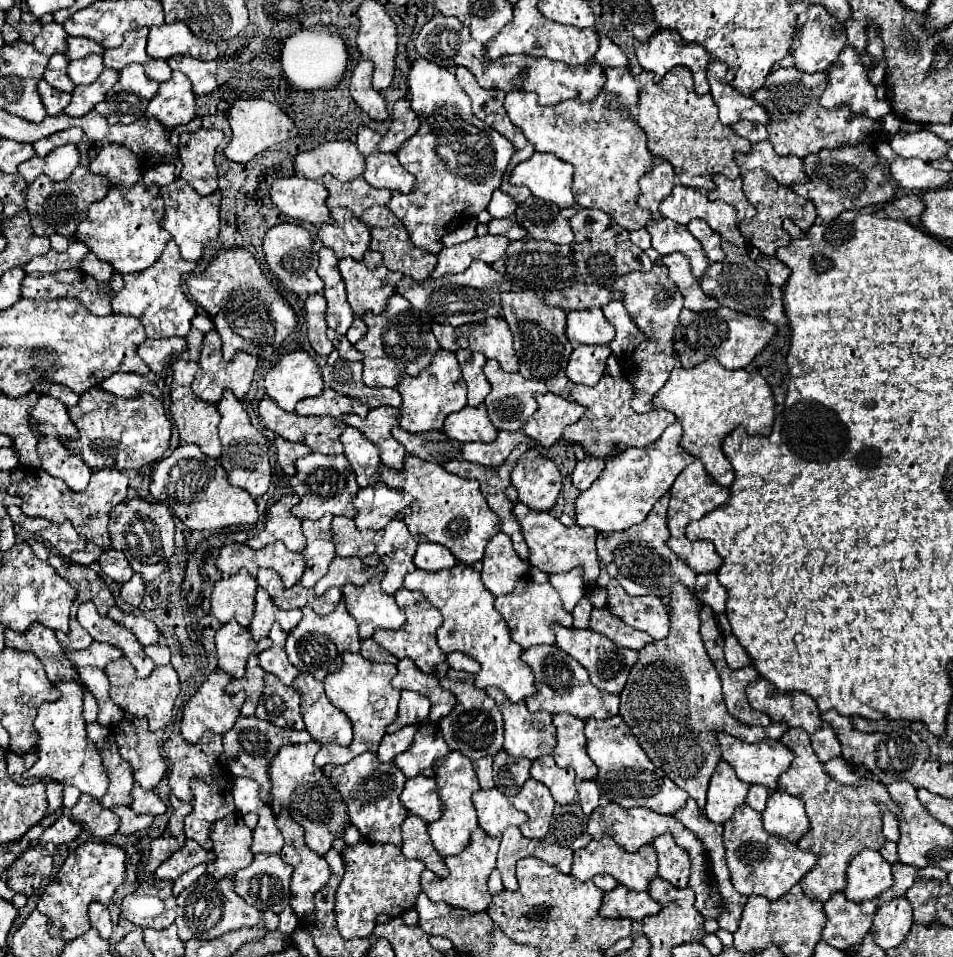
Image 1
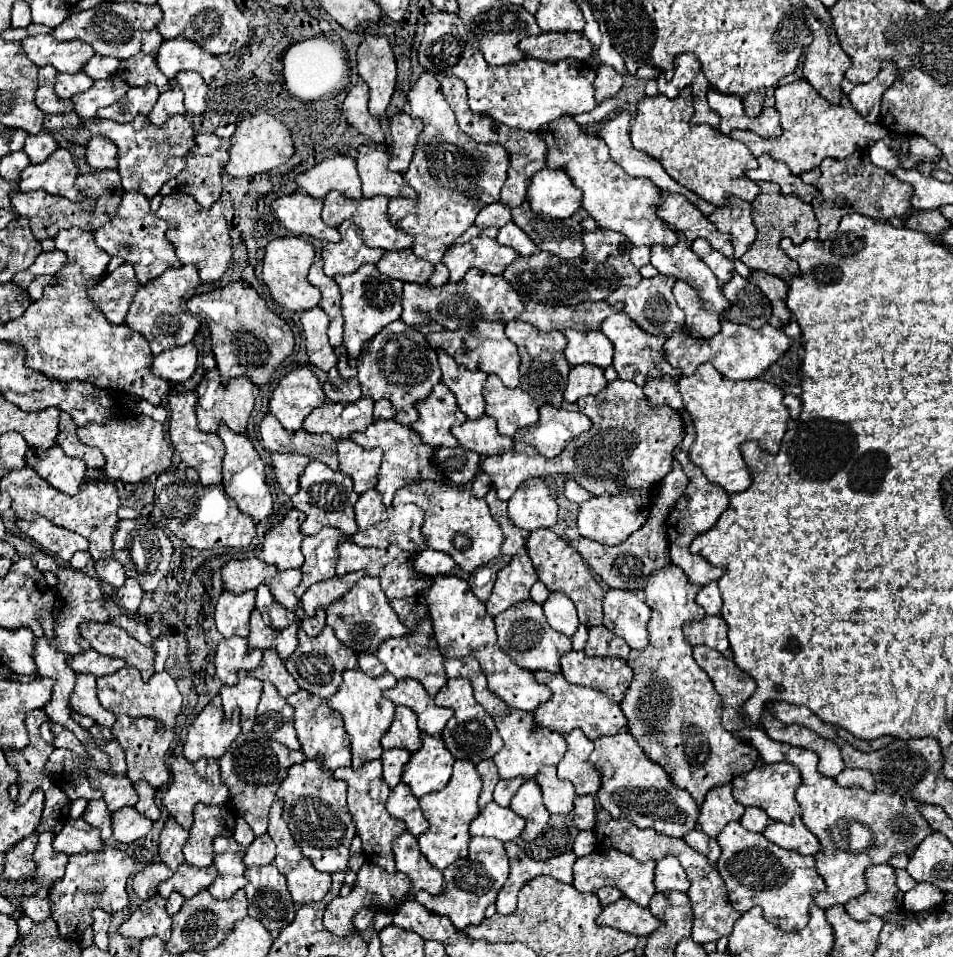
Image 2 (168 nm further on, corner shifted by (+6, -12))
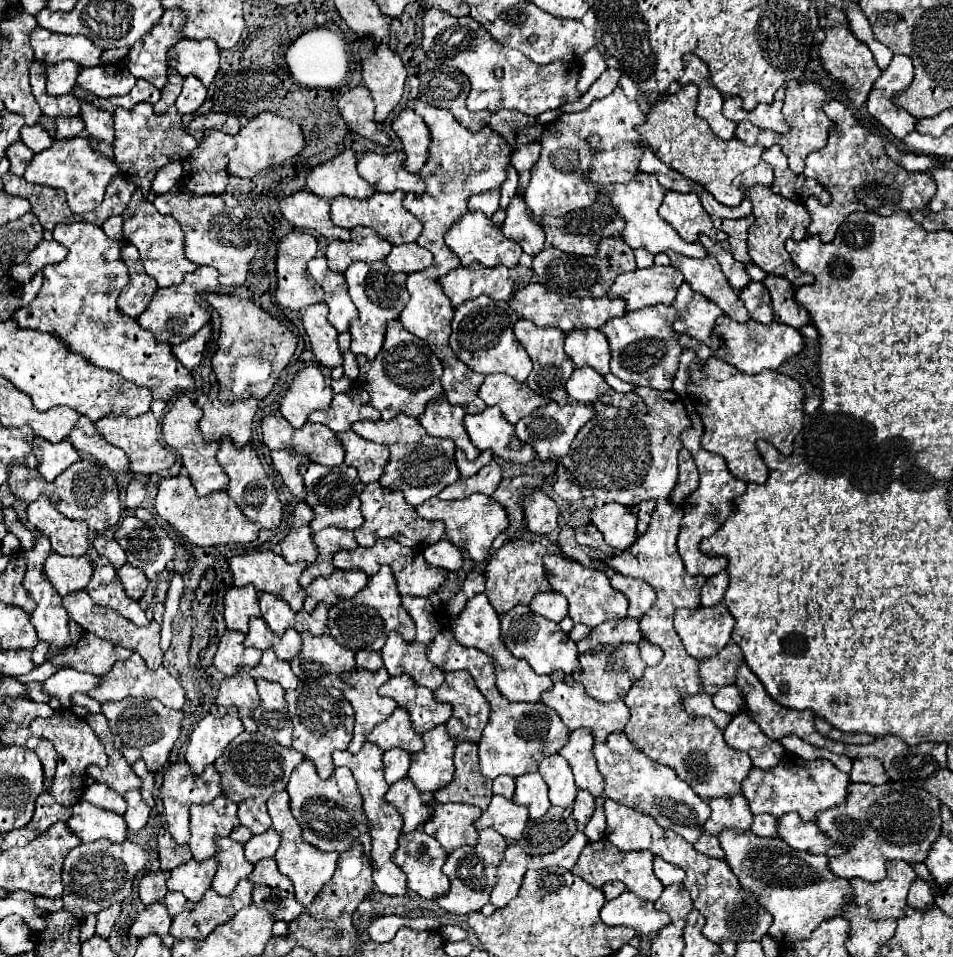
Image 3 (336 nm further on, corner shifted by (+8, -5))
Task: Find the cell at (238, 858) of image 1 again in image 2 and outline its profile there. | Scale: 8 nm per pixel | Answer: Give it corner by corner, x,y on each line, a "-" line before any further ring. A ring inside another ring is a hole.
215,838
213,842
215,846
215,858
213,864
219,870
219,876
215,878
215,882
209,886
209,894
213,898
229,898
233,896
239,888
247,886
247,878
243,876
245,872
245,864
243,864
243,856
245,856
245,848
235,840
235,838

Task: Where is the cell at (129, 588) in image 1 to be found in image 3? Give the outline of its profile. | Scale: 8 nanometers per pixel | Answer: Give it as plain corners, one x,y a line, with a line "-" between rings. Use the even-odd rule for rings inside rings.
125,563
121,569
117,569
117,575
119,575
119,579
121,579
127,595
131,599
139,601
143,597
145,589
147,589
147,583
149,583
149,579
143,575
143,571
131,567
131,563

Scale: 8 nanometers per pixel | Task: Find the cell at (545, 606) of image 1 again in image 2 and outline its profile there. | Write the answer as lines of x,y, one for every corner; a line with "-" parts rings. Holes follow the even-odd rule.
525,600
519,602
517,606
511,606
509,610
501,612
499,616
495,616
495,630
499,636
499,646
511,656
511,660
527,670
547,670
547,672
561,672
559,666
559,656
563,652
571,650
571,640
553,630
547,624
547,618
543,614
543,606
533,602
533,600

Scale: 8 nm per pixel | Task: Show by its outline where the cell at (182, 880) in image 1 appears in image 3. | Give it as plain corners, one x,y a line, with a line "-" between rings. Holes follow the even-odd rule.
167,893
163,903
165,903
165,907
167,907
167,911
169,911
171,919
173,919
175,915
179,915
179,913
183,911
183,907
185,907
187,899
185,899
183,895
179,895
179,893

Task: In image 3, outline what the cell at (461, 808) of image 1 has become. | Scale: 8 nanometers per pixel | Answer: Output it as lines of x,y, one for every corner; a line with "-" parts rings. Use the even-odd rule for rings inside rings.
437,803
433,807
433,819
429,819
423,825
423,831
431,837
435,837
441,847
451,853
463,845
475,845
477,843
477,829
475,819
483,813
479,807
465,805
465,803

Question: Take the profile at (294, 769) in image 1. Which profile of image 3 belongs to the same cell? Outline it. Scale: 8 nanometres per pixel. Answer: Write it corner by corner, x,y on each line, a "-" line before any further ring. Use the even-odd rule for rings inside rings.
305,759
303,763
299,763
299,767
295,767
287,783
287,793
291,797
291,813
303,829
303,839
321,851
343,853
359,835
369,833
369,823
363,815
357,783
347,767
339,767
335,769
333,777
321,779
315,771
315,765

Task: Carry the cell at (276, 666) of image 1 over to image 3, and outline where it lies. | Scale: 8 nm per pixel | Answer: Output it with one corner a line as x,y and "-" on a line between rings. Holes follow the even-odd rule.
263,651
259,665
257,667
245,667
245,671
253,679
267,679
267,681
279,683
283,689
295,689
299,685
299,681
293,675
289,663
277,659
273,651

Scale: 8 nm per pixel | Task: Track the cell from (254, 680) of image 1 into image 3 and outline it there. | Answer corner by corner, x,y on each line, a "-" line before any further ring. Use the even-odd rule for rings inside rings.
239,673
235,677
223,679
215,703
219,709
227,709
235,705
239,709
239,717
243,721
245,731
249,733
257,731
257,725
253,721
253,711
259,705
259,695
257,695
255,679
251,675

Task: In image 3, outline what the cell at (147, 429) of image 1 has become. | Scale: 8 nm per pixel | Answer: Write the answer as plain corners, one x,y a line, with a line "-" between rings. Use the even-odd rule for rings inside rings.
143,413
139,417
125,417
125,415
109,415
103,417
95,423
99,435
103,435
109,443
113,443
115,447
123,449
129,457
129,465
133,473
141,473
141,475
153,475
153,473
161,473
165,469
169,469
175,463
175,455
173,451
165,449
163,441
159,441
159,423
153,417
153,413

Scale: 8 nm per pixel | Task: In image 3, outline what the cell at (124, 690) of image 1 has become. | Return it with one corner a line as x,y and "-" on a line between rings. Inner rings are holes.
133,653
129,659
119,661
113,665
113,669
101,677
99,687
95,687
93,691
89,691
89,697
97,699
99,703
107,703
107,701
121,701
125,697
145,697
145,699
159,699
167,709
181,709
185,703
185,693
183,687
179,685
179,681
165,669
159,667
157,671
147,669
143,657
139,653

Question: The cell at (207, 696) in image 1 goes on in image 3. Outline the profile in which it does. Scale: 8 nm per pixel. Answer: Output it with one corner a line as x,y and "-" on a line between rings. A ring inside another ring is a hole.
237,708
231,709
225,717
209,713
195,725
185,755
193,775
201,775
207,765
215,763
215,759
223,755
227,745
243,731

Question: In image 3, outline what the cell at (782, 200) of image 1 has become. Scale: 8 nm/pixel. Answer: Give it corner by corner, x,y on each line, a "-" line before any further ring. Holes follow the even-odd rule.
761,185
751,187
747,191
747,197
753,201
753,217
755,217
755,223
749,227
749,257
751,257
751,261
757,267
761,267
765,273
773,273
773,275
781,275
781,277
789,279
795,287
811,283
813,277
803,275
791,261
789,253
785,251
787,239
793,239
793,237
805,239
807,237
807,225
811,223
811,219
809,219
805,205
783,199
781,195
775,195
769,187
761,187

